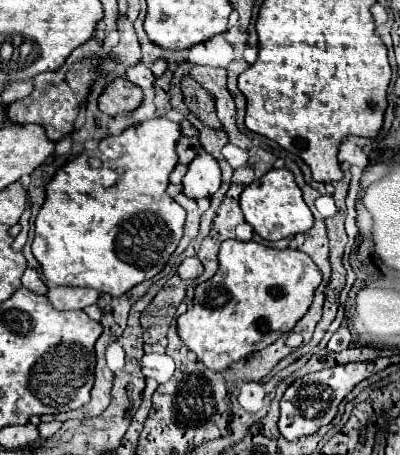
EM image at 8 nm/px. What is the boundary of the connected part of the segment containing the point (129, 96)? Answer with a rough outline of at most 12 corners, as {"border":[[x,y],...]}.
{"border":[[115,79],[99,97],[109,117],[131,115],[143,91],[127,79]]}

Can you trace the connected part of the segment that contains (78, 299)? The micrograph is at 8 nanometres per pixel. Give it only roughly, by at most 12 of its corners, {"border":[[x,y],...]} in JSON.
{"border":[[51,287],[47,297],[59,311],[97,303],[99,291]]}

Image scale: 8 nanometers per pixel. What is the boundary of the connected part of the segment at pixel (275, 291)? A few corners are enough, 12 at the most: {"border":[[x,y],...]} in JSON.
{"border":[[223,241],[177,317],[207,369],[275,343],[319,267],[299,249]]}

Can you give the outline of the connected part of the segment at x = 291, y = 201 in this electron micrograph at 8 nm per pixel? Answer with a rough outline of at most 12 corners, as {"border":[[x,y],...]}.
{"border":[[271,169],[239,197],[257,235],[305,233],[313,215],[289,169]]}

